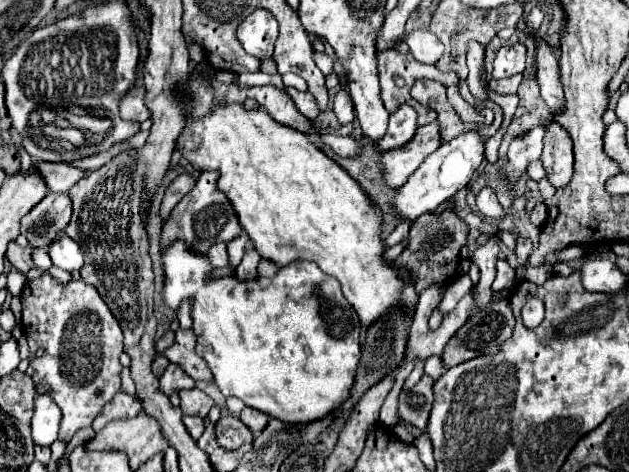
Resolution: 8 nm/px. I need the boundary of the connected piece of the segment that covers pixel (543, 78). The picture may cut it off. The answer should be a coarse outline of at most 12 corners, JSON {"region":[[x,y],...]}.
{"region":[[544,42],[538,46],[540,94],[552,116],[566,98],[558,58]]}

